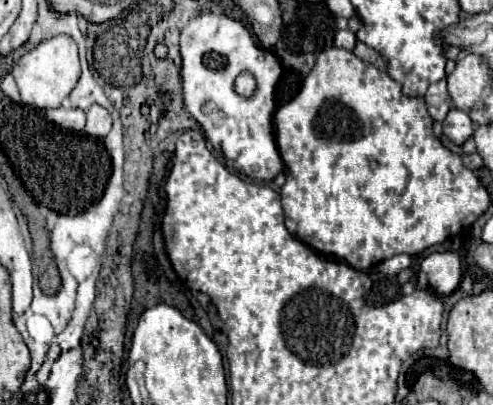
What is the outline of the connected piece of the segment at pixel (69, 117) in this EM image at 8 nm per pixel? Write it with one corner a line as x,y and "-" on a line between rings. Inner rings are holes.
63,107
49,109
47,117
51,121
55,121
57,125
71,129
71,131
83,131
83,127
85,127
85,113
79,109
63,109

